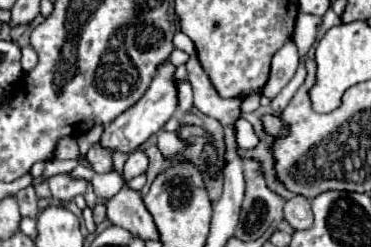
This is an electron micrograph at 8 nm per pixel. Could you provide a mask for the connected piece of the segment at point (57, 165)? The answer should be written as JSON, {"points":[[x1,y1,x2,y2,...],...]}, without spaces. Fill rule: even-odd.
{"points":[[51,159,47,165,45,165,45,171,41,177,35,177,31,185,39,185,41,181,49,179,51,175,59,175,59,173,69,173,79,161,61,161,61,159]]}

